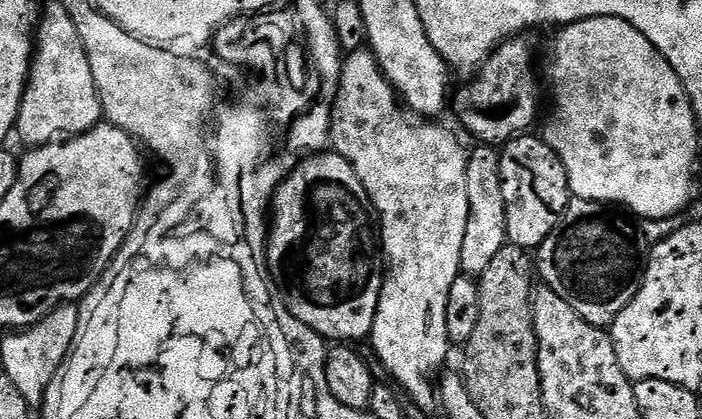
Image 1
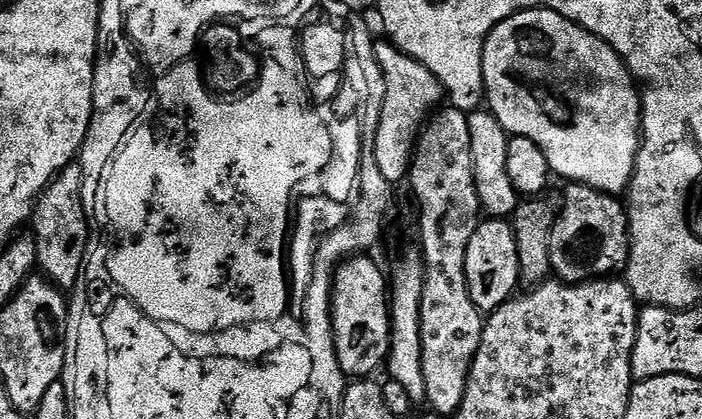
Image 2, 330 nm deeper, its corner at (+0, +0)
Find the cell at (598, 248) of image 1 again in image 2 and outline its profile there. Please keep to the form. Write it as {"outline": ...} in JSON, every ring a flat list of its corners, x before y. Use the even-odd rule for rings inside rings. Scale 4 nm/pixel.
{"outline":[[589,184,567,185,564,205,559,205,554,234,550,238,550,262,559,279,570,284,611,277,625,267,632,250,628,210,611,192,599,192]]}

